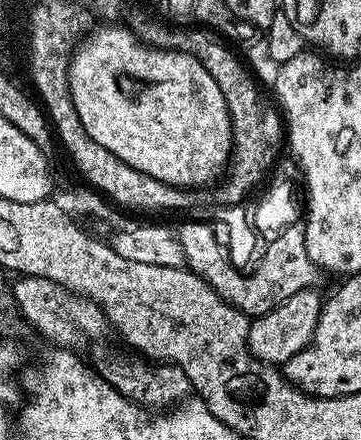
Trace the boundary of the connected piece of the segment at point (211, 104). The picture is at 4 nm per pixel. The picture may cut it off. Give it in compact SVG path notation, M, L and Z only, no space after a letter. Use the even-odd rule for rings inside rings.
M115 22L102 26L96 27L96 32L75 48L71 58L68 94L74 119L85 126L85 134L97 146L105 146L121 162L141 174L150 174L162 184L188 190L214 185L224 175L231 158L231 115L221 86L213 82L213 74L189 50L168 50L145 44L128 27Z

